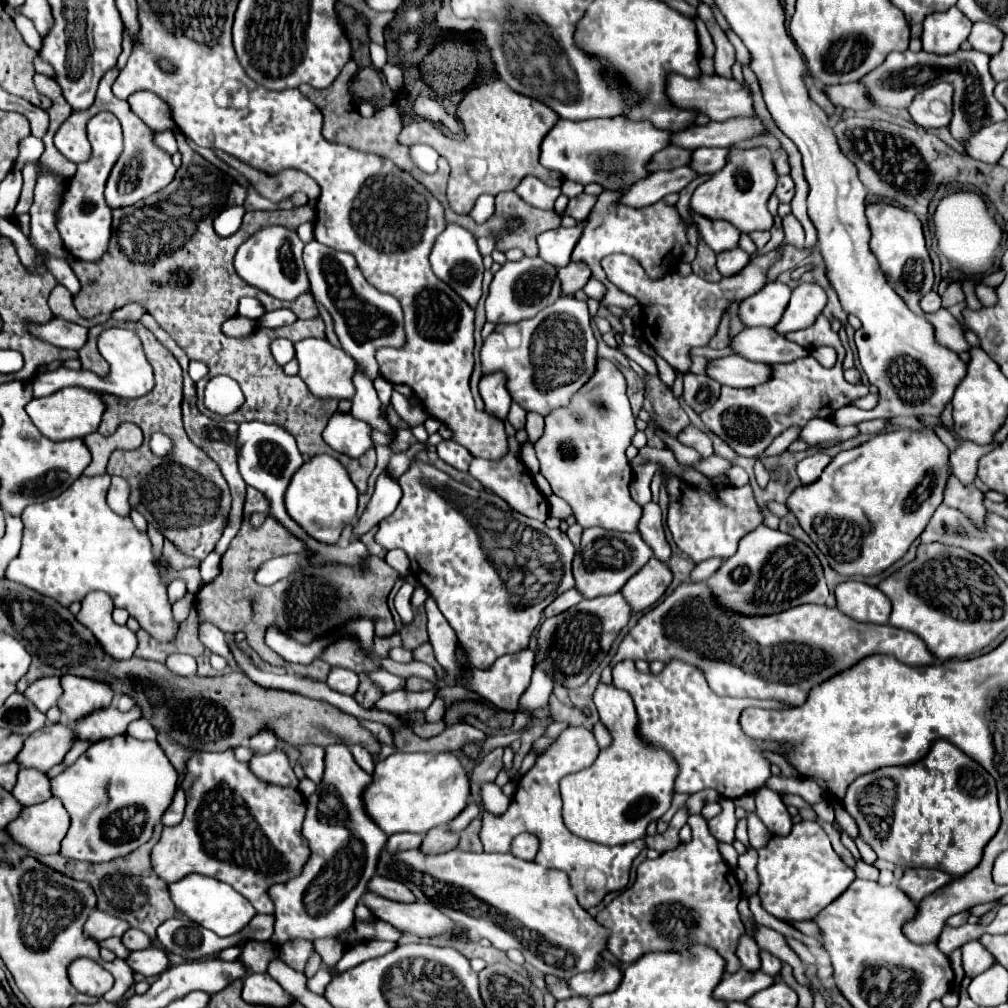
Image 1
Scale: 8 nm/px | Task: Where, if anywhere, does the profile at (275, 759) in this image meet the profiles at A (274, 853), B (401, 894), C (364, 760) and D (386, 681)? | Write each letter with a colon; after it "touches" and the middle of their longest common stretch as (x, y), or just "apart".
A: touches (267, 780)
B: apart
C: apart
D: apart

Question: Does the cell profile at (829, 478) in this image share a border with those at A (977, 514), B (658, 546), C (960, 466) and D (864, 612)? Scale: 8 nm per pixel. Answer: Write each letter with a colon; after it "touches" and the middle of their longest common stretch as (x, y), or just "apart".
A: touches (944, 487)
B: apart
C: touches (949, 462)
D: touches (855, 577)

